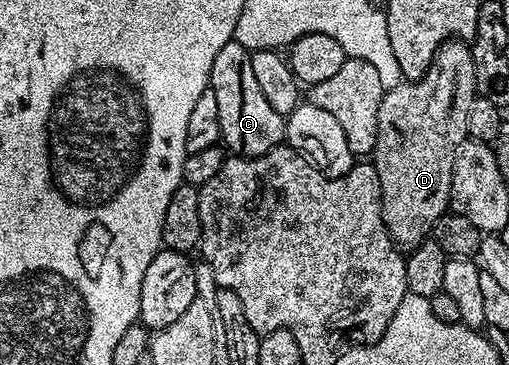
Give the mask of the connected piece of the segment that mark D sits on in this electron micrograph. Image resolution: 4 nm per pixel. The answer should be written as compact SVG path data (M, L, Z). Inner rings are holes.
M448 40L435 54L431 66L423 74L423 78L402 82L399 86L388 89L385 96L379 102L379 134L377 135L377 148L371 157L373 169L379 174L379 186L381 187L381 217L385 219L385 228L393 243L405 250L412 250L432 233L435 222L440 216L450 211L449 195L451 194L451 178L455 166L455 150L469 136L467 126L467 114L471 111L471 102L478 96L475 86L475 62L473 61L472 47L463 40Z

